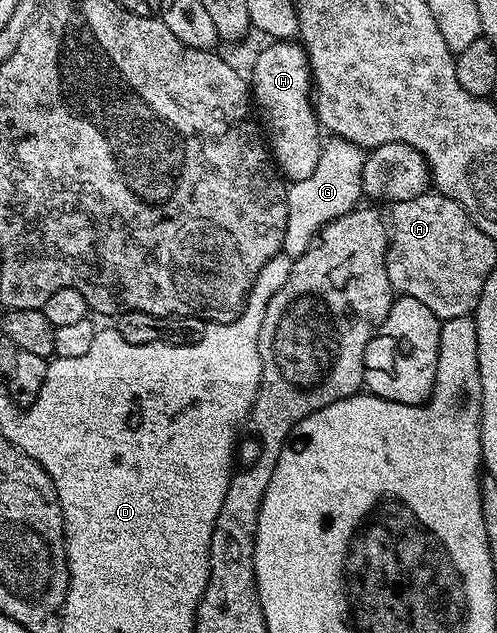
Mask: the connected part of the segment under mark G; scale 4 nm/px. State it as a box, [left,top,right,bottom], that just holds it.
[281,137,367,259]

